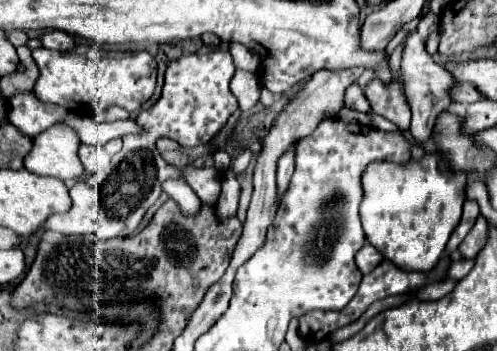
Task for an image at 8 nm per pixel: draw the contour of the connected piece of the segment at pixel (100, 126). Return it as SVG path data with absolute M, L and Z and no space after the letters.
M113 106L105 109L104 117L78 116L69 113L69 119L65 119L67 125L77 129L81 137L81 145L95 145L105 147L107 141L115 137L123 137L127 133L139 133L143 127L137 125L135 119L122 119L114 121L114 113L121 113L121 107Z

